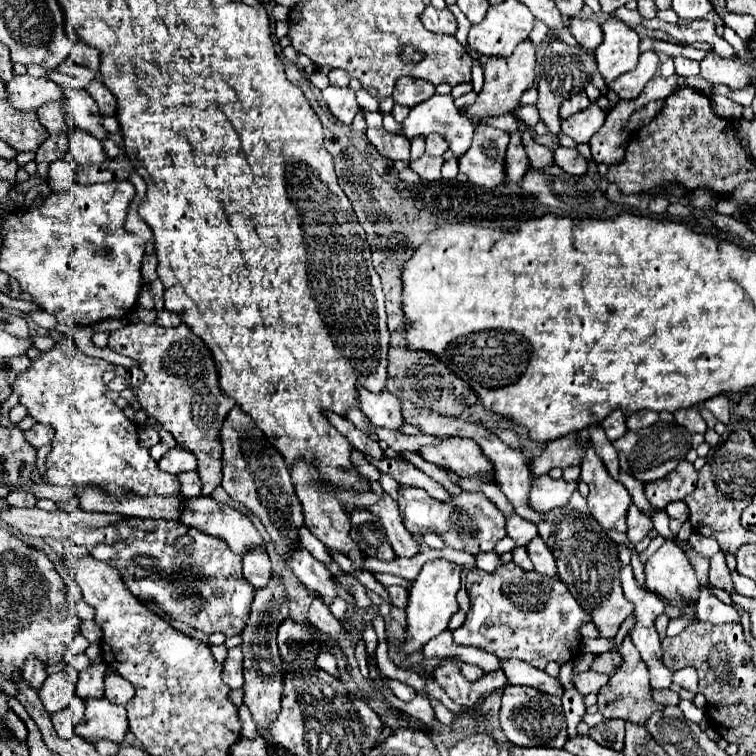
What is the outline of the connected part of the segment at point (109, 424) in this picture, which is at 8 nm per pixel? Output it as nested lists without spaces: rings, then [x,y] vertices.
[[[66,336],[64,344],[56,344],[52,350],[42,352],[40,358],[36,358],[30,368],[20,374],[12,388],[20,394],[20,404],[28,408],[28,414],[46,426],[52,426],[56,430],[56,438],[52,440],[52,452],[46,458],[46,476],[44,480],[48,484],[58,486],[96,486],[108,496],[116,498],[118,502],[124,496],[172,496],[180,494],[180,482],[176,476],[160,472],[156,466],[156,460],[150,456],[148,448],[142,446],[138,440],[138,426],[124,416],[124,410],[116,406],[114,400],[110,400],[106,392],[106,384],[102,380],[102,374],[106,370],[114,368],[112,364],[86,356],[78,350],[72,338]]]

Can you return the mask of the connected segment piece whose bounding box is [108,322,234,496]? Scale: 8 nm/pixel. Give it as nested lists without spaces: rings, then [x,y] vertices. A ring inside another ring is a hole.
[[[128,324],[108,338],[108,348],[138,360],[146,374],[144,384],[138,388],[138,402],[146,414],[154,416],[164,430],[168,430],[180,444],[190,448],[198,458],[198,474],[202,480],[202,494],[210,496],[220,486],[220,426],[234,406],[218,384],[216,362],[204,346],[202,338],[192,334],[188,326],[160,328],[156,324]]]

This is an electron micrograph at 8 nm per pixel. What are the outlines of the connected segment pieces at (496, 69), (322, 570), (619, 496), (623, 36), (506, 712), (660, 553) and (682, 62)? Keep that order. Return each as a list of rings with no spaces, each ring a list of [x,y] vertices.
[[[530,40],[520,42],[512,56],[508,58],[486,58],[484,62],[484,88],[478,94],[476,102],[468,108],[464,108],[464,114],[468,118],[480,118],[480,116],[498,116],[506,112],[514,112],[518,108],[518,100],[522,92],[534,86],[536,82],[536,50]]]
[[[300,548],[288,554],[288,566],[306,588],[314,588],[320,594],[326,606],[332,604],[332,600],[336,598],[332,574],[320,560],[316,560],[306,548]]]
[[[592,444],[584,446],[582,456],[582,480],[590,486],[588,510],[590,514],[606,528],[616,532],[626,532],[626,510],[632,504],[632,498],[624,484],[614,480],[604,464],[592,450]]]
[[[610,16],[602,24],[604,40],[596,48],[596,62],[598,70],[604,76],[606,84],[610,86],[614,78],[618,78],[624,72],[630,72],[638,64],[638,34],[630,26],[622,24],[620,18]]]
[[[508,686],[502,694],[502,708],[500,708],[500,726],[506,734],[506,738],[514,746],[534,748],[534,746],[546,746],[546,748],[562,748],[568,740],[566,734],[566,718],[562,712],[562,702],[556,696],[540,694],[536,688],[528,686]]]
[[[666,540],[644,564],[646,586],[668,598],[684,610],[684,604],[698,598],[698,576],[690,558],[670,540]]]
[[[674,58],[674,66],[676,66],[676,74],[678,76],[696,76],[700,70],[698,70],[698,62],[696,60],[690,60],[690,58]]]

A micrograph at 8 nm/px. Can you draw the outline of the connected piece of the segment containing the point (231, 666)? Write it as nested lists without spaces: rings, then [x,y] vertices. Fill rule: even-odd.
[[[240,646],[228,648],[228,656],[224,660],[222,678],[232,688],[240,688],[244,684],[244,678],[242,678],[242,650],[240,650]]]

